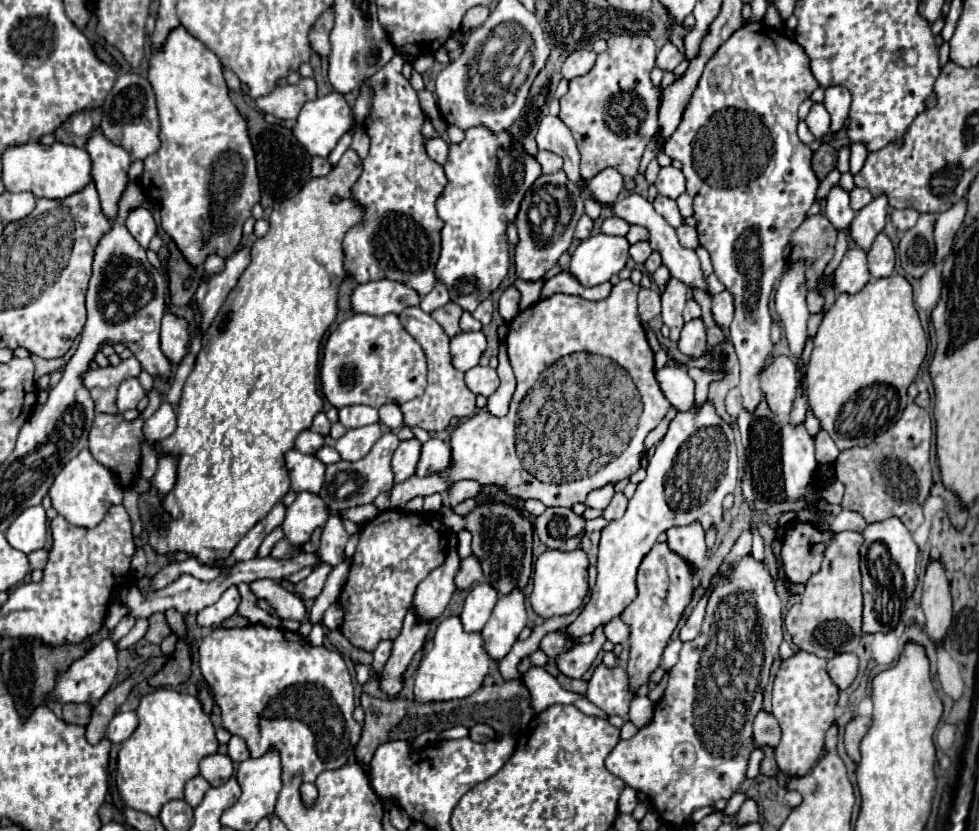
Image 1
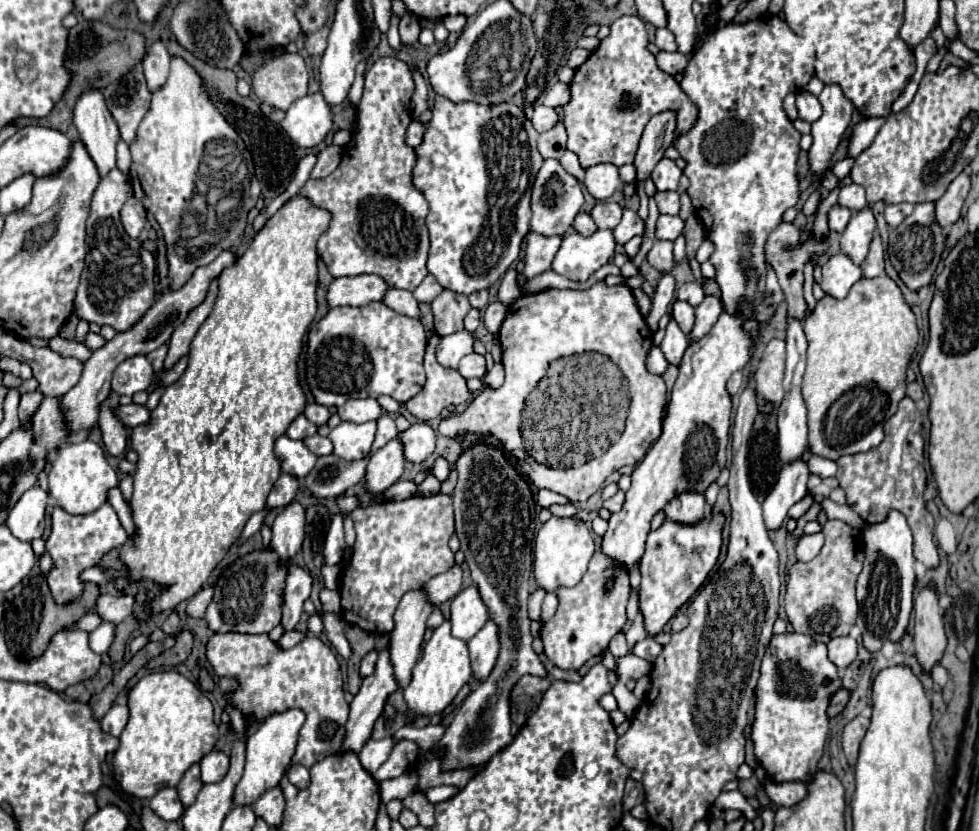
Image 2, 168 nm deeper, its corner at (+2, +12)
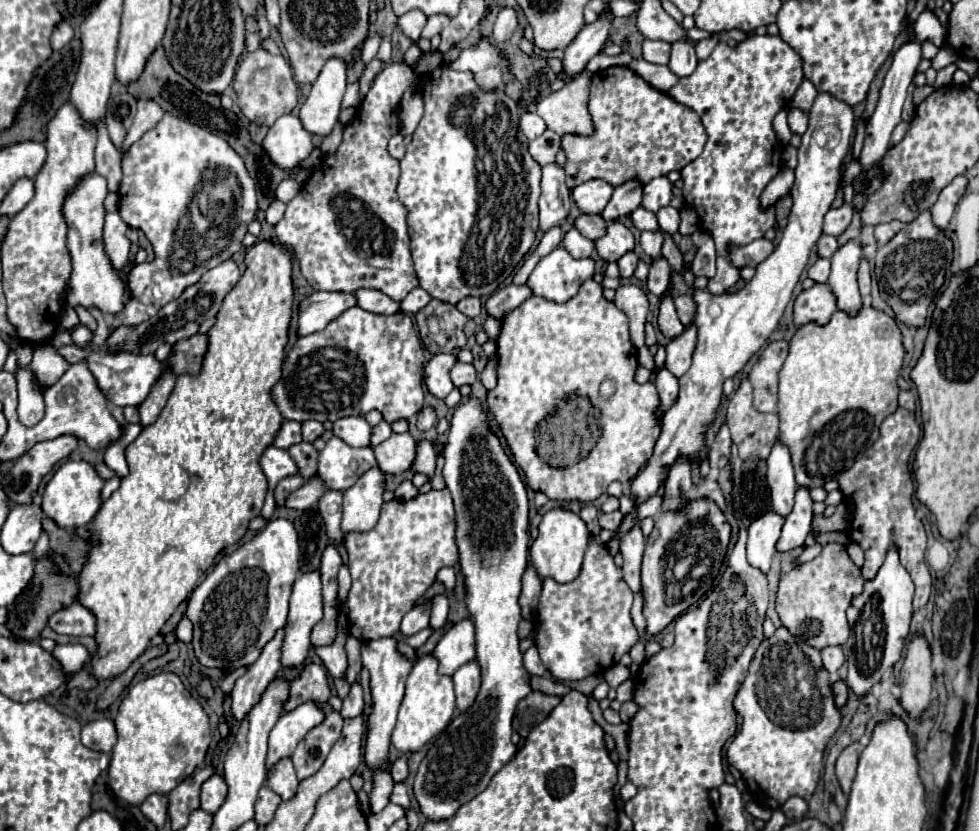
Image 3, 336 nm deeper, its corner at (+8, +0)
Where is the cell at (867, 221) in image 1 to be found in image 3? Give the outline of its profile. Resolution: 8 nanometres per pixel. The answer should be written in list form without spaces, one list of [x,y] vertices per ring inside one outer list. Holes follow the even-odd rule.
[[[854,240],[838,248],[836,254],[832,256],[832,272],[826,280],[832,294],[836,296],[838,310],[846,312],[848,316],[856,316],[862,308],[862,298],[856,282],[860,254],[862,254],[862,248]]]

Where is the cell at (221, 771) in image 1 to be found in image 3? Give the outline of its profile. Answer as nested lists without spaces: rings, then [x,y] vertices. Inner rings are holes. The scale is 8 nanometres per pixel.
[[[214,774],[210,780],[206,780],[202,784],[200,808],[204,808],[204,812],[208,812],[208,814],[216,814],[216,808],[220,808],[220,804],[224,804],[226,794],[228,794],[228,788],[224,784],[224,778]]]

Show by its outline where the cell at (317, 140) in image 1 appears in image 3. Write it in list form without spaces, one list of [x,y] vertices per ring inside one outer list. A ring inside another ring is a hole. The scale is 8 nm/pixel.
[[[286,114],[270,126],[262,148],[278,168],[290,170],[312,152],[312,136],[304,130],[298,116]]]

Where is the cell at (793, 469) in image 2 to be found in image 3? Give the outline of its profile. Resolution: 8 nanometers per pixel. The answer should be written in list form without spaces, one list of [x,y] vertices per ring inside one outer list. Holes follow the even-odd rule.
[[[768,512],[756,522],[752,522],[748,528],[748,540],[746,540],[748,564],[752,564],[754,568],[760,568],[760,572],[764,574],[770,570],[770,562],[776,552],[774,544],[780,538],[782,524],[784,524],[782,516]]]

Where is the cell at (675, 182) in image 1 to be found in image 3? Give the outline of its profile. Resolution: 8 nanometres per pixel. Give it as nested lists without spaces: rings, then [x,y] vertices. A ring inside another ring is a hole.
[[[666,176],[654,178],[650,184],[644,186],[644,196],[642,196],[642,208],[650,212],[658,212],[660,208],[668,206],[672,200],[672,184]]]

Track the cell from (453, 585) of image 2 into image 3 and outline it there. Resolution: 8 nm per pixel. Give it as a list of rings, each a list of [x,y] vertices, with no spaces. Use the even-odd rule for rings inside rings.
[[[426,602],[424,606],[412,608],[412,610],[404,616],[404,620],[402,620],[402,624],[400,624],[400,632],[402,632],[404,636],[412,636],[412,634],[416,634],[416,632],[420,632],[422,628],[428,626],[428,618],[430,618],[430,602]]]

